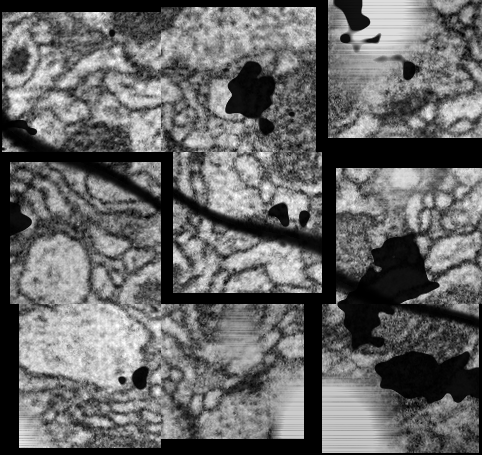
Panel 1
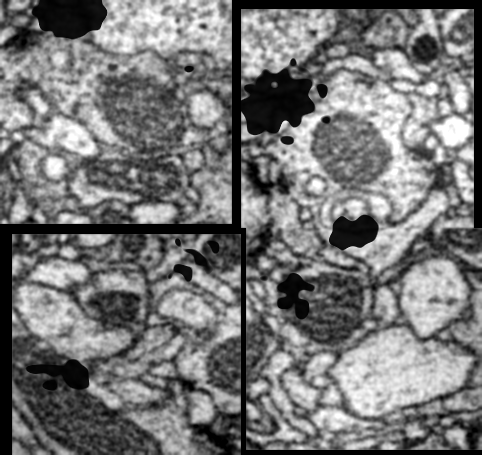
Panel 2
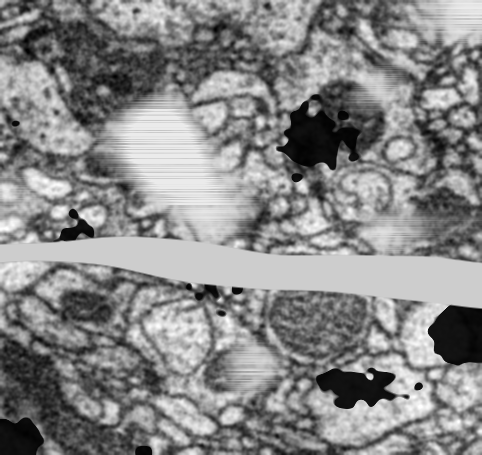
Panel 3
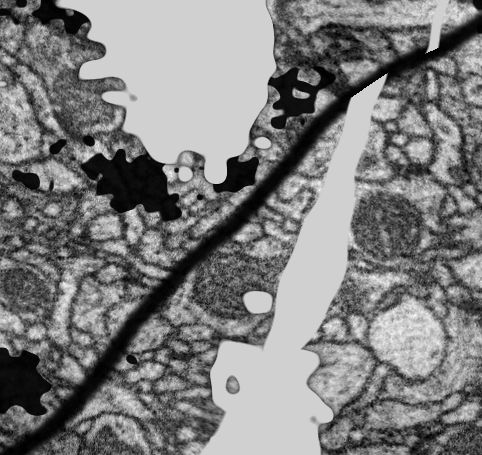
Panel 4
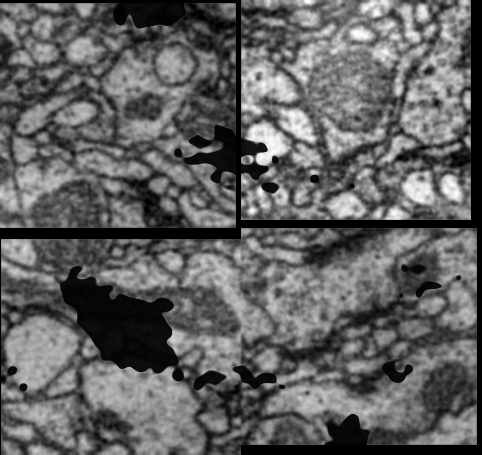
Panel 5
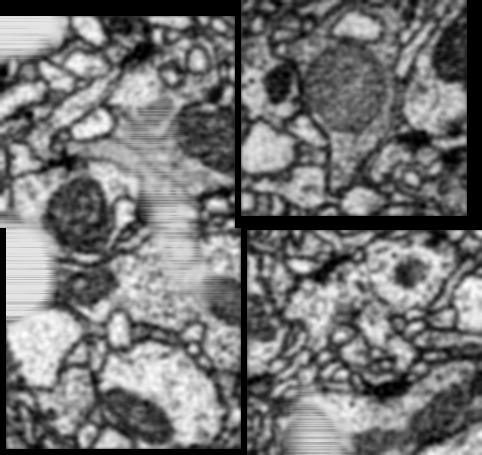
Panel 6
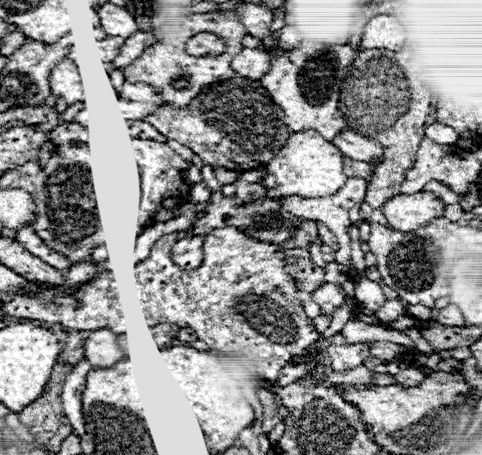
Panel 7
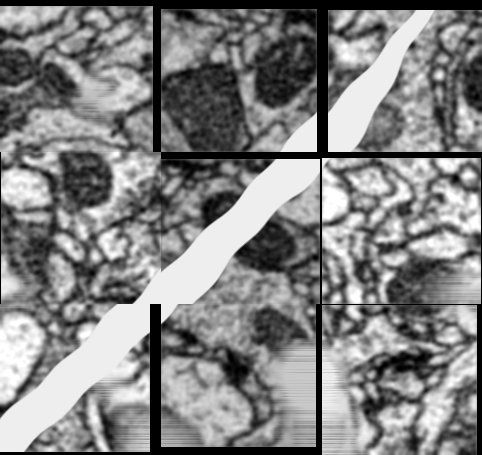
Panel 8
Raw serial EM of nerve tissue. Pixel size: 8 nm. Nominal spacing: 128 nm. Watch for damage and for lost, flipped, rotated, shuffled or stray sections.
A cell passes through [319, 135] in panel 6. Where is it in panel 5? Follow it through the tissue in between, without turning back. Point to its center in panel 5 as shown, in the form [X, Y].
[293, 120]

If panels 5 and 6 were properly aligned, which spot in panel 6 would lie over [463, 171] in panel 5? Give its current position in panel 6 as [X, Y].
[460, 167]

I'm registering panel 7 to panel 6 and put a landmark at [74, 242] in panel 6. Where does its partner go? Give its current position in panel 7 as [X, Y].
[49, 253]

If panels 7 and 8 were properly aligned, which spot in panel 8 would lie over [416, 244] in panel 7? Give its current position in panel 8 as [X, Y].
[430, 276]

